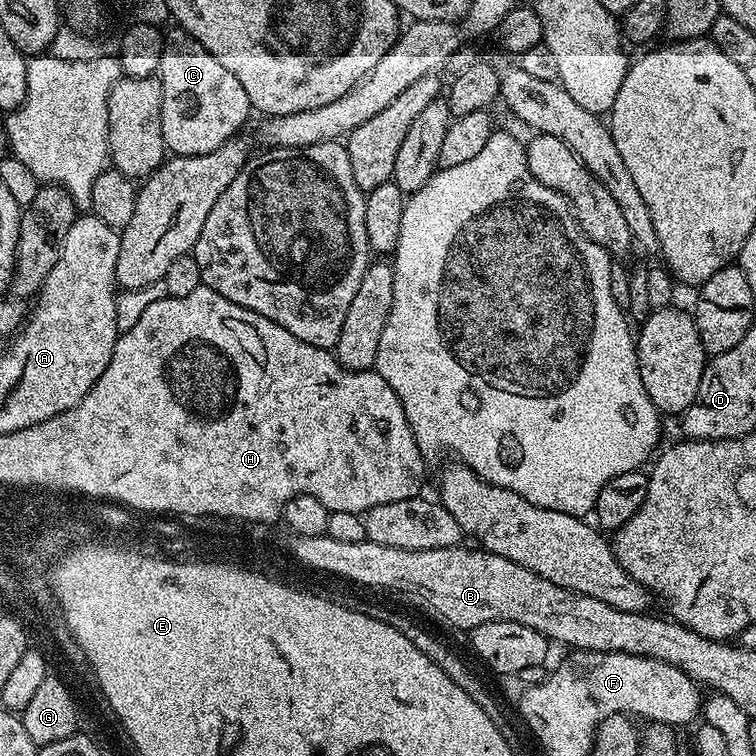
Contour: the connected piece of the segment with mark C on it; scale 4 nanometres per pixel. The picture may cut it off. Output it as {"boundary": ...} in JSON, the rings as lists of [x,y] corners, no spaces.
{"boundary":[[[179,26],[167,29],[158,75],[162,82],[162,138],[172,156],[201,156],[218,150],[239,133],[236,131],[247,122],[248,112],[253,111],[238,78]]]}

